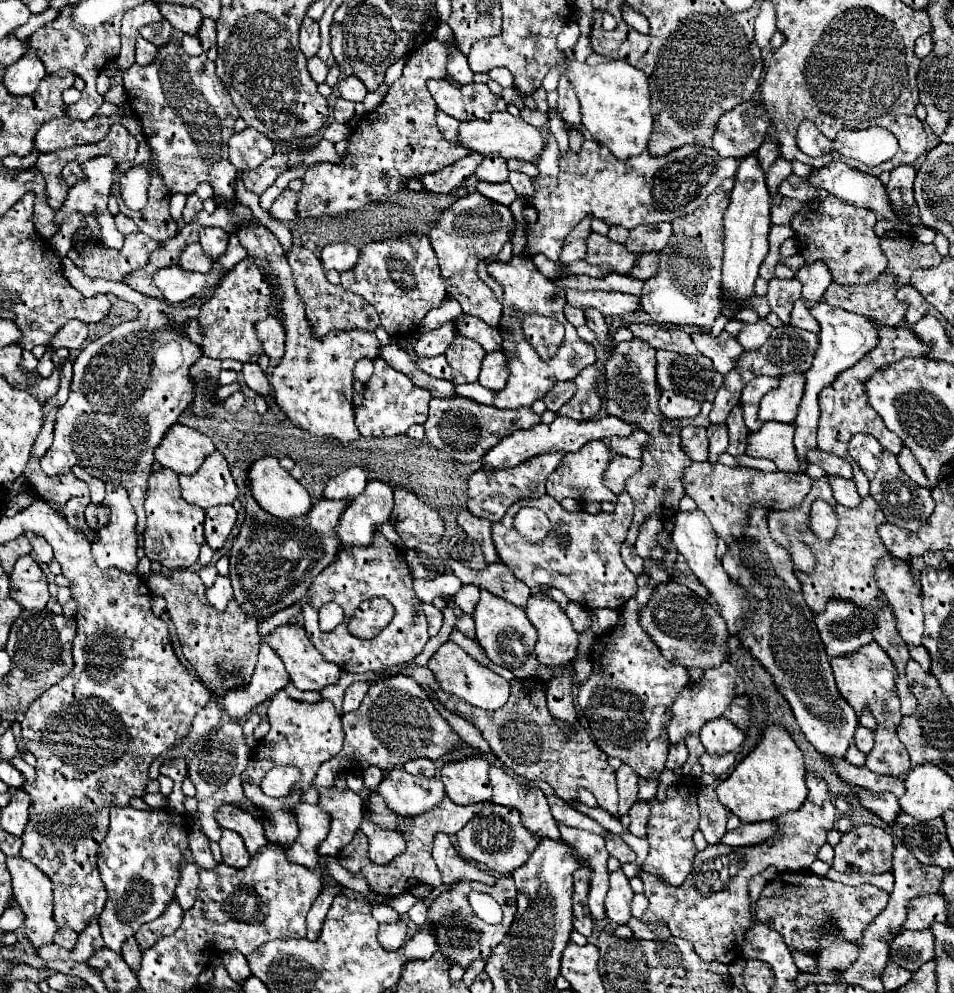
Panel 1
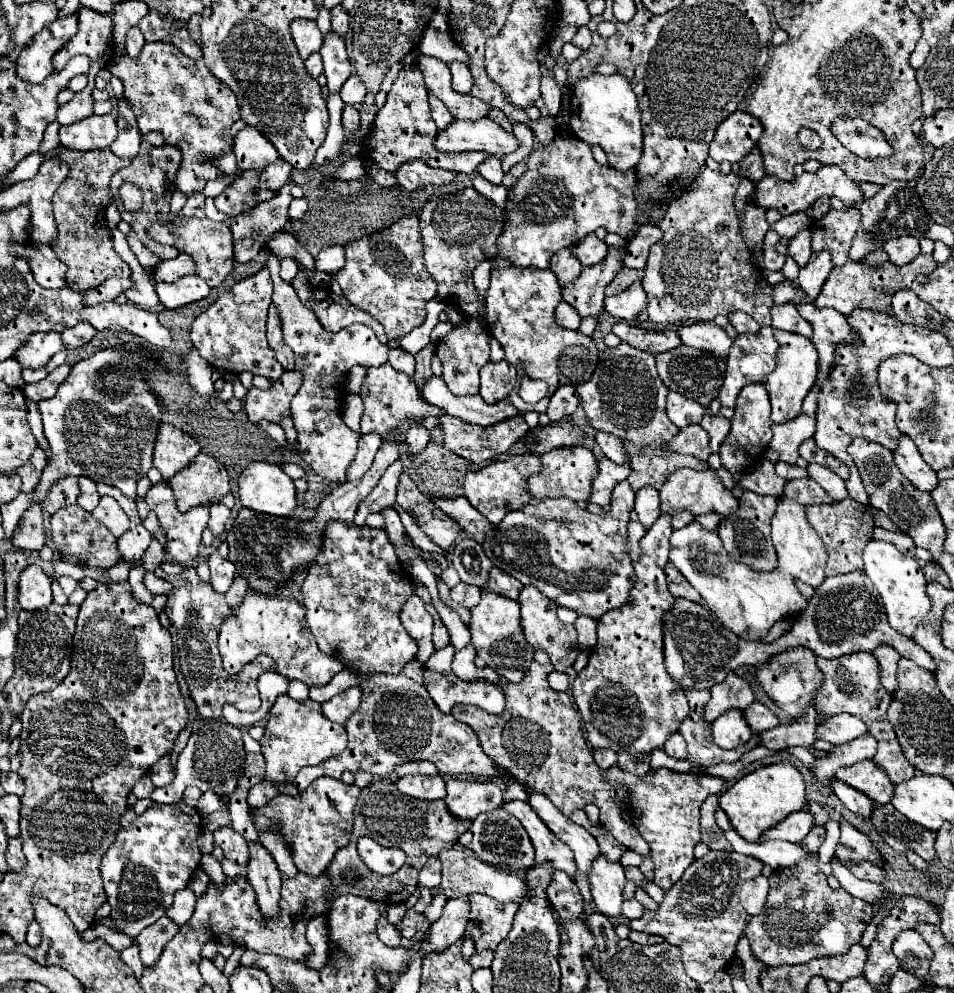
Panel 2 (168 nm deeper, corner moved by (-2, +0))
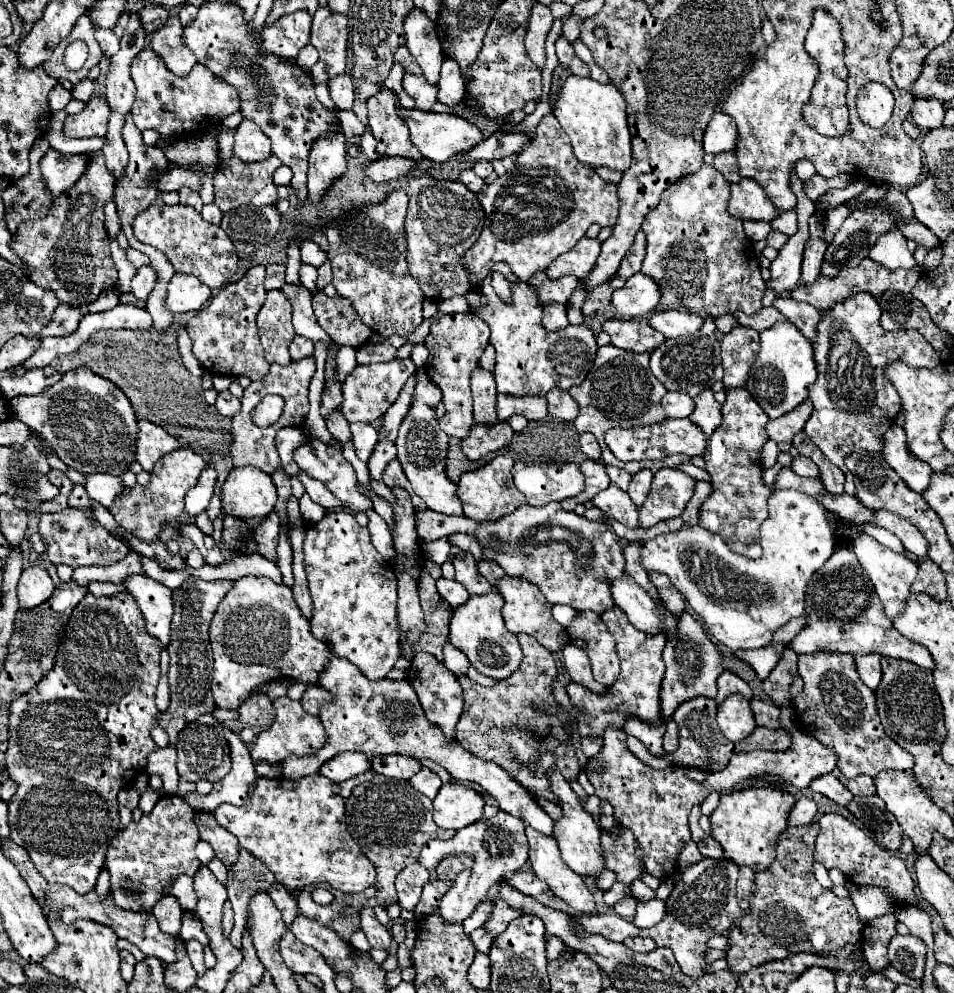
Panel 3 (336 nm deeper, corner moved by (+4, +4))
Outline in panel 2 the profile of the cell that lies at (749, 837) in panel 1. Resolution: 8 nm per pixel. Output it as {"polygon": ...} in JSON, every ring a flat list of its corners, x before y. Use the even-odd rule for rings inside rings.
{"polygon":[[802,809,802,811,790,813,776,827,764,831,760,843,768,841,768,839,784,839,784,841,796,841,798,843,808,835,810,829,812,829,812,815,806,809]]}

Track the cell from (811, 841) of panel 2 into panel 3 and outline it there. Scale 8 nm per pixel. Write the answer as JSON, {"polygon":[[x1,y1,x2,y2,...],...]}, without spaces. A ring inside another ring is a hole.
{"polygon":[[816,821,804,827,788,827,776,845,776,861,768,871,754,875,750,909,740,919,738,927,728,931,730,945,726,949,726,963,734,975,758,967,760,963,784,959,792,953,830,955,860,941,862,921,858,919,852,899,836,897,832,891,824,889,812,873,816,835]]}

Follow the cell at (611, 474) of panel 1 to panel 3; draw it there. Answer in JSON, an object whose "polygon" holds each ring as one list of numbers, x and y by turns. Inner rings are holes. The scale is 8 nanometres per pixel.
{"polygon":[[586,459,582,465,580,465,580,471,584,473,584,491,582,495,574,497,574,499,564,499,560,505,564,511,574,511,574,507,578,503,586,503,586,501,592,501,596,493,600,493,602,489,606,489,610,485,610,479,604,471,606,467,598,461,592,461,592,459]]}

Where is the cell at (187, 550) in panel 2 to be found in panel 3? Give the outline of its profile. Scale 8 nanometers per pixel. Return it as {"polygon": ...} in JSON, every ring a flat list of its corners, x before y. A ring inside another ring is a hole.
{"polygon":[[210,465,204,467,204,475,200,475,200,483,196,483,196,487,192,487,192,491,188,491,186,495,186,505,188,505,188,515,200,515,202,511,206,511,210,497,214,495,214,485,216,485,218,473,216,469,212,469]]}

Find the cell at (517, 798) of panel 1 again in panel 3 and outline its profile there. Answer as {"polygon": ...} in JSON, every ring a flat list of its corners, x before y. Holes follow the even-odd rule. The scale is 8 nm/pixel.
{"polygon":[[526,827,526,835,528,835,528,843,530,843,530,865,534,869,534,873,544,879,550,887,550,891,560,897,562,901,566,901,576,913,590,913,590,915,596,915,596,903,594,903,594,895,588,891,584,879,580,879,580,875,576,875,560,857,560,849,558,849,558,843,548,837,548,835,540,835,540,831,532,829,532,827]]}

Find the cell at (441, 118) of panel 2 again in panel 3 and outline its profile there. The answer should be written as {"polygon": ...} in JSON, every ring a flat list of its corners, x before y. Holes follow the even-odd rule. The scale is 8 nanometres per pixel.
{"polygon":[[404,71,402,87,404,87,404,91,416,101,416,107,422,109,422,111,430,111,430,107,436,103,438,85,428,83,428,81,424,79,424,75,412,75,412,73]]}

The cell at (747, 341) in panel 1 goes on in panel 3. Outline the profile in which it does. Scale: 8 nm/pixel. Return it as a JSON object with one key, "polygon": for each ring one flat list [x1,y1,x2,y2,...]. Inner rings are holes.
{"polygon":[[722,315,722,317,716,317,716,327,722,331,722,333,730,333,734,327,738,327,736,319,732,315]]}

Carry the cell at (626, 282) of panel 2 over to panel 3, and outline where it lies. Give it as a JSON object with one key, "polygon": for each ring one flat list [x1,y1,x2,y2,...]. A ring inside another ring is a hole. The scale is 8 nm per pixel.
{"polygon":[[614,277,610,283,602,283,602,285,594,287,594,289,588,293,588,297,586,297,584,305,582,305,584,317,594,315,594,313,598,311,598,307,602,307,602,305,608,305,610,299,612,299,612,293,614,293,616,289,620,289,622,285,624,285,624,281,618,279,618,277]]}

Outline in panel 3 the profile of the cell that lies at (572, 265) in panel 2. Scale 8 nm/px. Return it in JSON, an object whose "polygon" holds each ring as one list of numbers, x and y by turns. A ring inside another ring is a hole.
{"polygon":[[540,271,540,273,532,275,532,279,528,279,528,285,534,287,540,305,568,303,568,297,572,295,572,291,578,285,578,279,574,275,564,275,562,279,552,281,546,277,544,271]]}

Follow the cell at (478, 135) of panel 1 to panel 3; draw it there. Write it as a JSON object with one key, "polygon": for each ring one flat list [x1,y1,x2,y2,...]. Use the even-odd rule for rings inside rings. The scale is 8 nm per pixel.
{"polygon":[[396,101,396,107,402,111,400,115,404,115,404,121,408,123,410,127,410,141,418,147,420,155,426,157,426,159,432,159,432,161,446,161,462,151,468,151,470,147,478,145,484,135,480,133,480,129,472,123,468,123,466,119,458,117,458,115,452,115,452,113,424,113,420,109,404,109,400,105,400,101]]}

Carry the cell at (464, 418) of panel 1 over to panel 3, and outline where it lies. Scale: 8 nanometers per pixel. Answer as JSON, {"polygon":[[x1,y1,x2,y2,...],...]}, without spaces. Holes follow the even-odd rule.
{"polygon":[[500,421,496,427,484,427,484,425,474,425,468,439,460,441,460,447,464,451,464,455,470,461,478,461,484,455,498,451,502,447,506,447,512,439,512,427,508,425,508,421]]}

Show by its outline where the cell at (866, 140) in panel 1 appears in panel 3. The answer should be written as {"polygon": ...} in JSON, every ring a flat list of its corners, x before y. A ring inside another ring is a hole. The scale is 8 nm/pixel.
{"polygon":[[816,9,812,15,812,27,806,35,804,43,808,55,816,61,820,73,814,81,810,101,802,111,804,121,808,127,816,129,820,135,826,137,840,137,848,131,848,107,846,107,846,79,848,69,844,65,844,39,840,33,840,23,824,9]]}

